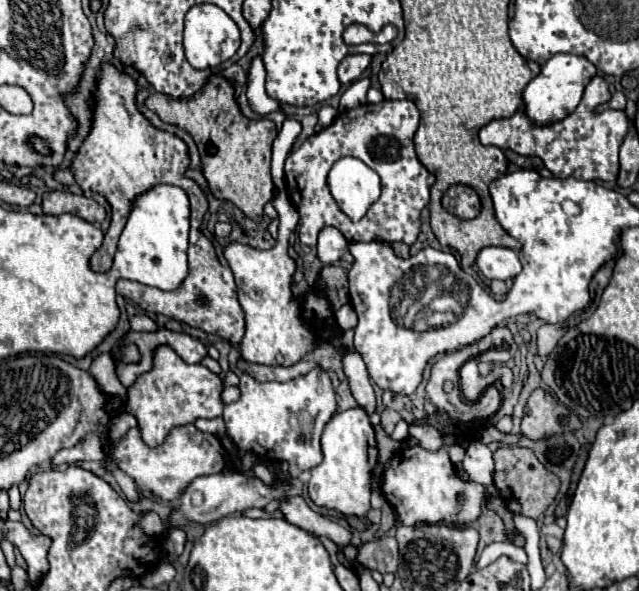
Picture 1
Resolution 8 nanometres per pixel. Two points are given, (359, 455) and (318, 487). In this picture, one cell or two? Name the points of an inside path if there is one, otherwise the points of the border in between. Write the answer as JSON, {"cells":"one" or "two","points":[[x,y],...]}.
{"cells":"one","points":[[346,468],[332,489]]}

